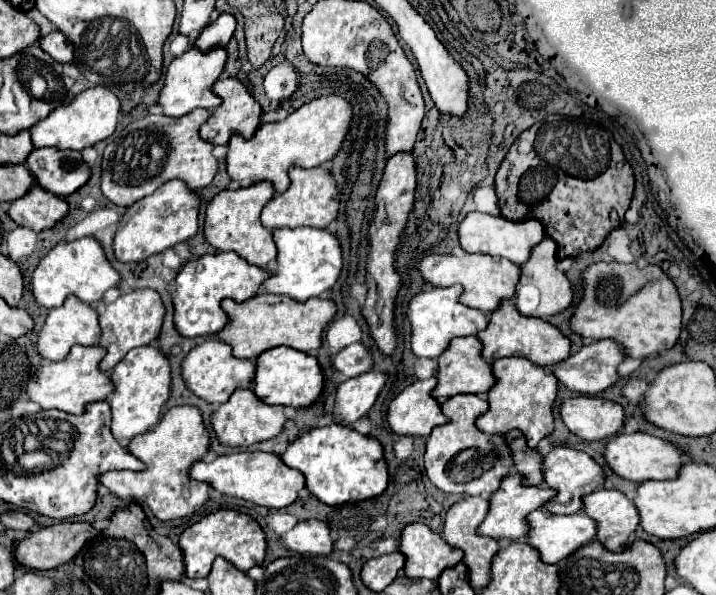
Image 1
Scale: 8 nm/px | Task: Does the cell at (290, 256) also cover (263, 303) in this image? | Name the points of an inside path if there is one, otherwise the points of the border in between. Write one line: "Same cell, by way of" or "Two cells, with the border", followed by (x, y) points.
Two cells, with the border (262, 292), (275, 295), (289, 296), (290, 298), (295, 298), (296, 300), (299, 300), (303, 303), (306, 300), (309, 300), (310, 298), (321, 297)

